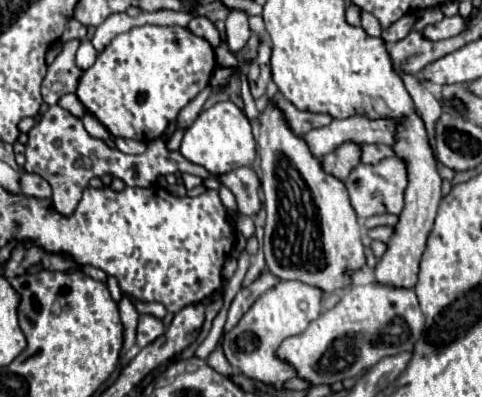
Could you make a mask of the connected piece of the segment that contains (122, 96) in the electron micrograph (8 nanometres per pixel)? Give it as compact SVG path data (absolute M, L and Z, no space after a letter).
M158 25L134 27L126 33L116 35L110 41L110 45L98 55L96 63L82 73L76 97L84 105L84 109L90 115L94 115L114 137L150 143L162 137L168 123L176 119L180 109L210 83L214 69L216 69L214 49L206 39L194 35L186 27L158 27Z

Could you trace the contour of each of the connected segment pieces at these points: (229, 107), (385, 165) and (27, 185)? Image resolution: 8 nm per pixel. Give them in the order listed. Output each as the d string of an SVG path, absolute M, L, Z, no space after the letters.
M224 101L204 109L196 117L196 121L186 129L178 151L184 159L202 165L208 173L222 175L236 167L252 167L256 159L256 141L248 117L232 101Z
M388 157L376 165L356 165L348 179L344 181L350 203L356 211L358 217L366 219L372 215L382 215L382 213L392 213L398 215L404 207L404 189L406 189L408 177L406 177L406 165L398 157Z
M22 173L20 175L20 189L24 195L30 195L30 197L42 197L42 199L48 199L52 195L52 189L50 185L36 173Z

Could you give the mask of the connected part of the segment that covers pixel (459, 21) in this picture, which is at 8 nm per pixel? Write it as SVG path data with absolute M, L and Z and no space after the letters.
M454 15L454 17L444 17L440 23L426 25L422 29L422 35L428 41L440 41L440 39L450 39L450 37L462 33L464 27L466 27L466 21L460 15Z

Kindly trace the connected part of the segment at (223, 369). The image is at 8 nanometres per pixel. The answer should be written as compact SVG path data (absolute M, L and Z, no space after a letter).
M220 337L220 343L218 343L218 347L208 355L208 365L212 367L212 369L216 369L218 373L222 373L222 375L232 375L232 367L230 367L230 363L228 363L228 359L224 357L224 351L222 351L222 337Z

